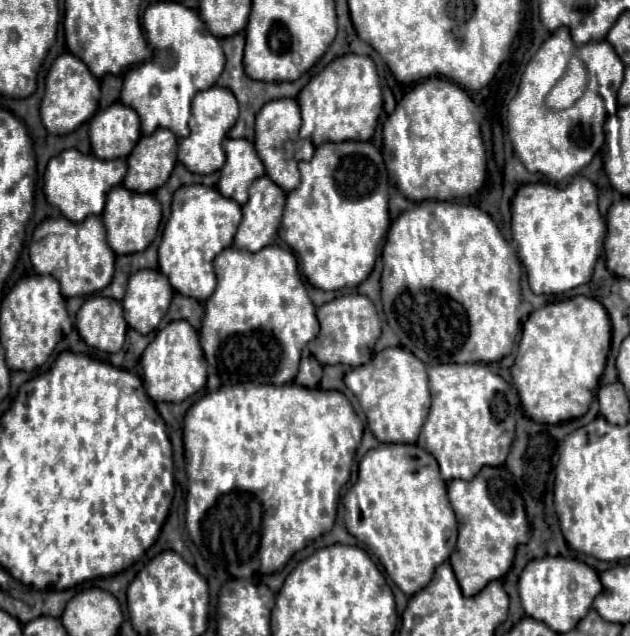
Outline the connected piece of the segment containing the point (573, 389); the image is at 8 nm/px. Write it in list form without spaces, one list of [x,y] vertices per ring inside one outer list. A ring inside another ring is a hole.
[[[575,296],[531,312],[523,324],[517,358],[511,366],[513,384],[525,414],[545,424],[559,424],[583,416],[599,386],[610,346],[609,314],[595,298]]]

